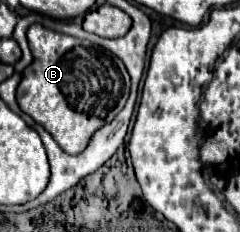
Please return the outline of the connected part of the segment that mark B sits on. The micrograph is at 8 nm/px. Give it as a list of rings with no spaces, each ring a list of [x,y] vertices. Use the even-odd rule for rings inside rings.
[[[34,24],[28,28],[28,42],[30,42],[30,50],[34,54],[34,62],[30,64],[30,68],[24,70],[22,82],[16,90],[18,106],[22,112],[26,112],[38,124],[42,124],[64,152],[80,154],[88,146],[86,126],[90,126],[92,132],[96,132],[104,124],[112,122],[114,116],[124,108],[128,92],[130,92],[130,76],[128,76],[122,60],[118,56],[114,56],[112,52],[102,50],[98,44],[92,44],[88,40],[80,40],[74,36],[66,36],[66,34],[48,30],[40,24]]]

